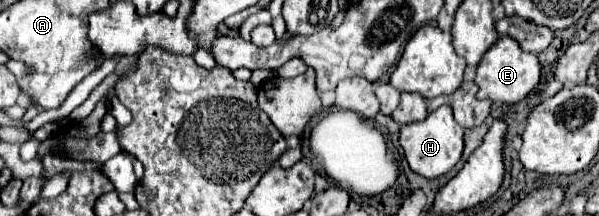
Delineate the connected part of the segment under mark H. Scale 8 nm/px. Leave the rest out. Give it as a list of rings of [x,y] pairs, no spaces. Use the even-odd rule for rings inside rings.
[[[445,105],[445,107],[439,107],[437,111],[429,113],[425,121],[403,125],[399,129],[399,143],[403,147],[403,153],[405,153],[405,159],[411,167],[411,171],[415,171],[427,179],[433,179],[433,177],[439,177],[439,175],[451,171],[455,167],[455,163],[461,159],[463,129],[455,123],[451,105]]]

